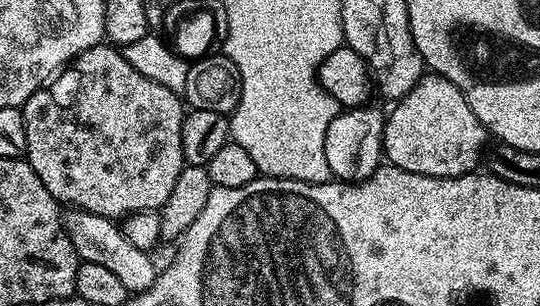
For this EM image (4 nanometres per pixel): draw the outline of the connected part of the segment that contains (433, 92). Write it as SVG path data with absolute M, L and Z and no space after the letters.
M426 74L412 90L388 109L385 117L383 134L383 156L388 163L399 170L411 170L411 174L427 174L435 178L448 176L465 176L482 163L486 151L487 133L485 127L475 118L475 110L467 106L467 97L461 93L459 86L447 78L436 74Z

